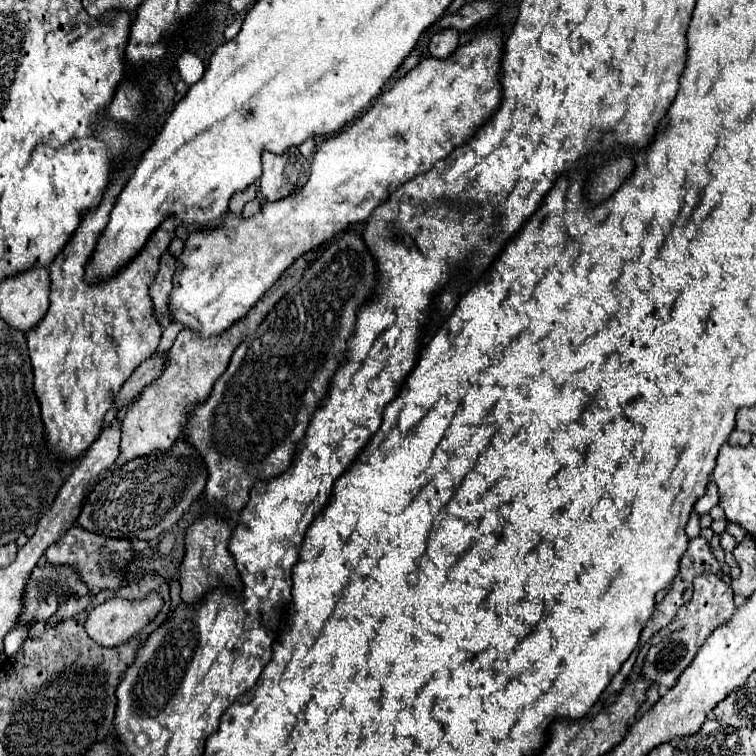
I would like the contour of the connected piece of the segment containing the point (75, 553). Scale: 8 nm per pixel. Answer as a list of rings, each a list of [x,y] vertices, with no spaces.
[[[74,526],[46,550],[46,560],[52,566],[68,566],[76,570],[78,578],[88,586],[90,592],[118,590],[126,582],[126,566],[134,560],[134,548],[130,540],[106,538]]]

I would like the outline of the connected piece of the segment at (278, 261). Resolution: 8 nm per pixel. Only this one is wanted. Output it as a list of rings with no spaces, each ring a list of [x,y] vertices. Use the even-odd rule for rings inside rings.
[[[484,30],[482,34],[478,34],[476,38],[472,38],[470,42],[466,42],[464,46],[460,46],[452,56],[448,58],[422,58],[420,64],[416,68],[412,68],[404,78],[400,78],[398,82],[394,82],[394,86],[390,90],[386,90],[384,94],[380,94],[376,98],[376,102],[350,126],[346,126],[346,130],[340,130],[336,136],[324,140],[320,146],[318,146],[318,152],[314,154],[314,160],[312,160],[312,172],[310,172],[310,180],[308,184],[300,190],[300,194],[290,194],[288,198],[280,200],[280,202],[266,202],[262,206],[262,210],[252,216],[252,218],[238,218],[238,216],[224,216],[224,222],[214,228],[214,230],[198,230],[198,232],[192,232],[184,244],[184,252],[178,256],[178,262],[176,262],[176,274],[172,278],[174,282],[174,288],[172,288],[172,294],[170,294],[170,312],[172,312],[172,318],[174,322],[180,322],[184,324],[186,328],[192,328],[196,332],[200,332],[202,336],[212,336],[212,334],[222,334],[226,328],[230,328],[236,320],[240,320],[262,296],[264,292],[280,278],[280,274],[292,266],[302,254],[314,250],[314,248],[320,248],[322,244],[330,242],[334,236],[342,234],[350,224],[358,224],[362,226],[370,216],[372,212],[388,200],[390,192],[394,192],[398,186],[402,186],[404,182],[408,182],[410,178],[418,176],[418,174],[424,174],[428,172],[438,160],[446,158],[454,148],[462,146],[464,142],[468,142],[468,138],[472,138],[476,134],[476,130],[482,126],[482,122],[488,122],[488,118],[492,118],[492,114],[500,108],[500,62],[502,62],[502,54],[504,54],[504,40],[502,40],[502,30]]]

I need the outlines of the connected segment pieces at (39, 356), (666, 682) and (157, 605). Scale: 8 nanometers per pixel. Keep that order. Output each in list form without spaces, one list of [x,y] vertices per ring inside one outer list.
[[[116,172],[98,208],[86,212],[64,250],[48,266],[50,270],[50,308],[44,322],[28,334],[28,354],[34,370],[34,392],[40,402],[40,416],[48,438],[48,448],[56,458],[78,460],[102,432],[102,420],[112,406],[122,384],[132,376],[140,362],[150,358],[160,342],[162,326],[154,316],[148,286],[156,278],[160,256],[174,238],[176,218],[168,218],[152,234],[140,254],[116,276],[96,286],[84,282],[84,270],[92,256],[98,236],[108,224],[108,214],[116,196],[128,180],[126,172]]]
[[[700,574],[694,580],[694,596],[688,604],[684,604],[676,618],[664,626],[658,634],[652,636],[652,646],[648,650],[642,676],[646,684],[658,684],[658,686],[674,686],[678,676],[684,672],[684,668],[694,660],[696,652],[708,638],[708,634],[718,628],[720,624],[728,622],[732,612],[736,610],[734,606],[734,592],[728,584],[724,584],[716,574]]]
[[[150,592],[144,600],[129,601],[122,598],[112,598],[97,606],[89,612],[85,622],[85,630],[92,640],[96,640],[102,646],[118,646],[124,644],[128,638],[138,634],[148,622],[154,620],[158,610],[162,608],[164,600],[158,592]]]

